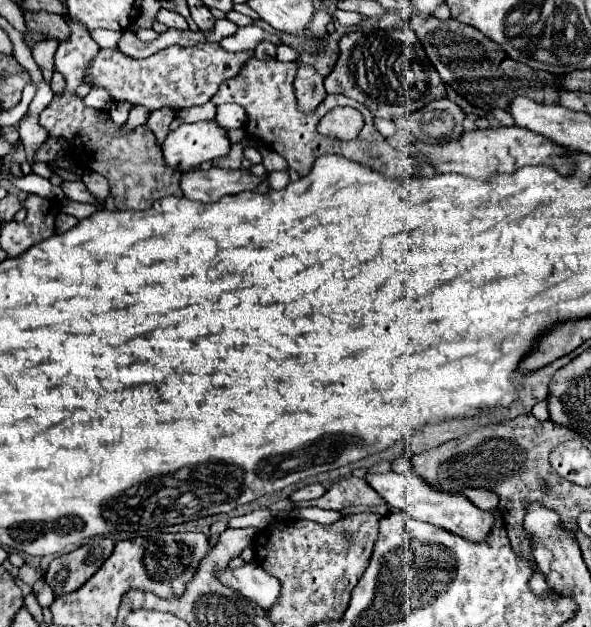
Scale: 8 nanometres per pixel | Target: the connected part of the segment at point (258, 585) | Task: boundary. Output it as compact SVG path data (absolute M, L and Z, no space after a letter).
M257 561L245 563L243 567L231 569L223 567L217 569L217 579L225 583L225 587L231 587L233 591L241 593L249 601L261 605L263 609L271 609L273 603L279 597L279 583L275 577L265 573Z

